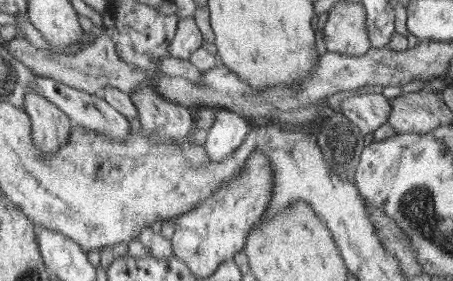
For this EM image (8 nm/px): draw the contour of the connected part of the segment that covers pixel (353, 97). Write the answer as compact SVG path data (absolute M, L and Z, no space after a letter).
M375 89L351 93L341 101L340 108L364 136L388 122L391 114L390 100L381 90Z

